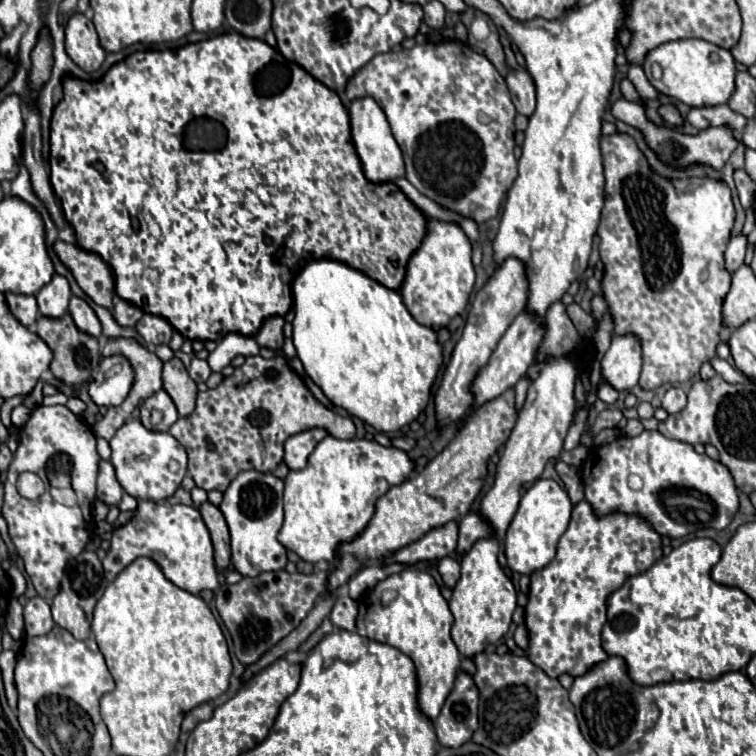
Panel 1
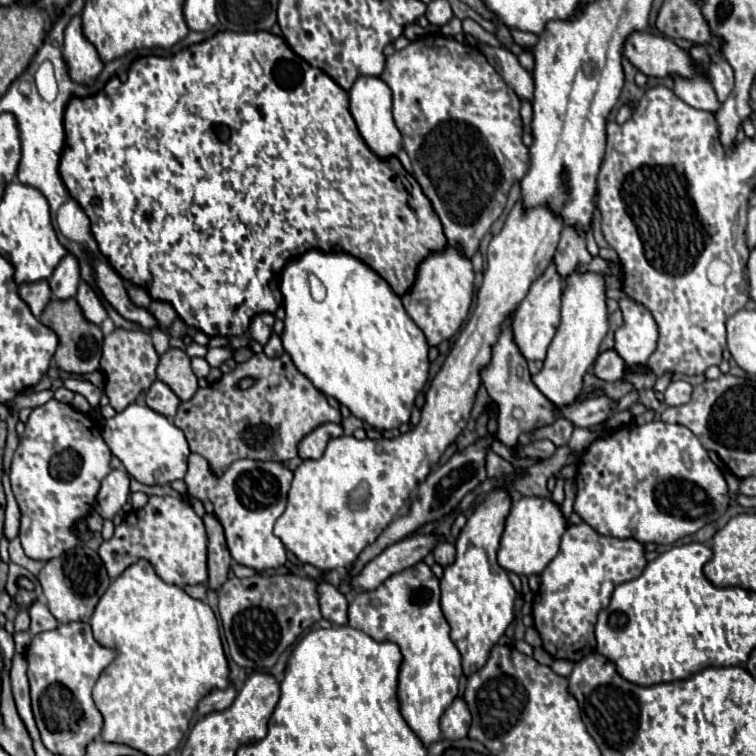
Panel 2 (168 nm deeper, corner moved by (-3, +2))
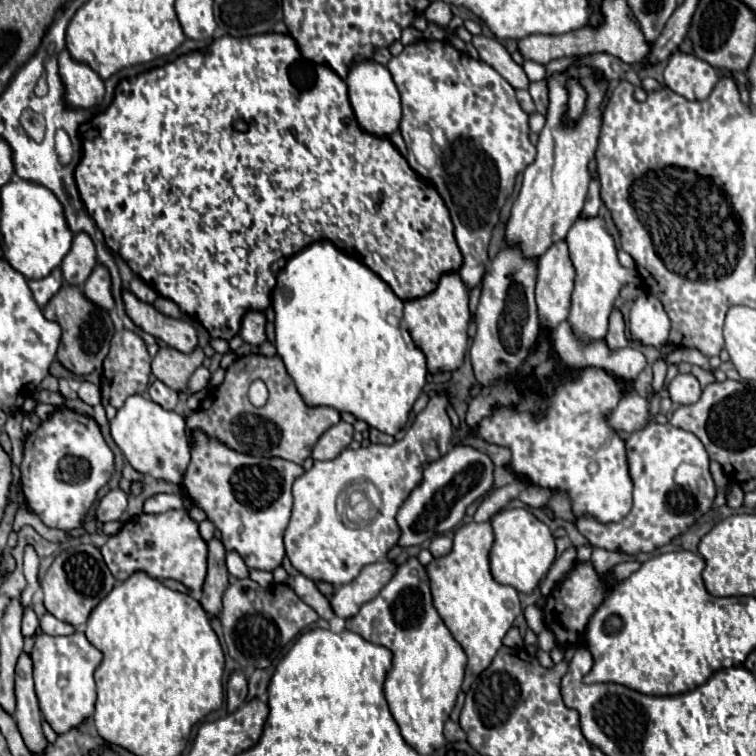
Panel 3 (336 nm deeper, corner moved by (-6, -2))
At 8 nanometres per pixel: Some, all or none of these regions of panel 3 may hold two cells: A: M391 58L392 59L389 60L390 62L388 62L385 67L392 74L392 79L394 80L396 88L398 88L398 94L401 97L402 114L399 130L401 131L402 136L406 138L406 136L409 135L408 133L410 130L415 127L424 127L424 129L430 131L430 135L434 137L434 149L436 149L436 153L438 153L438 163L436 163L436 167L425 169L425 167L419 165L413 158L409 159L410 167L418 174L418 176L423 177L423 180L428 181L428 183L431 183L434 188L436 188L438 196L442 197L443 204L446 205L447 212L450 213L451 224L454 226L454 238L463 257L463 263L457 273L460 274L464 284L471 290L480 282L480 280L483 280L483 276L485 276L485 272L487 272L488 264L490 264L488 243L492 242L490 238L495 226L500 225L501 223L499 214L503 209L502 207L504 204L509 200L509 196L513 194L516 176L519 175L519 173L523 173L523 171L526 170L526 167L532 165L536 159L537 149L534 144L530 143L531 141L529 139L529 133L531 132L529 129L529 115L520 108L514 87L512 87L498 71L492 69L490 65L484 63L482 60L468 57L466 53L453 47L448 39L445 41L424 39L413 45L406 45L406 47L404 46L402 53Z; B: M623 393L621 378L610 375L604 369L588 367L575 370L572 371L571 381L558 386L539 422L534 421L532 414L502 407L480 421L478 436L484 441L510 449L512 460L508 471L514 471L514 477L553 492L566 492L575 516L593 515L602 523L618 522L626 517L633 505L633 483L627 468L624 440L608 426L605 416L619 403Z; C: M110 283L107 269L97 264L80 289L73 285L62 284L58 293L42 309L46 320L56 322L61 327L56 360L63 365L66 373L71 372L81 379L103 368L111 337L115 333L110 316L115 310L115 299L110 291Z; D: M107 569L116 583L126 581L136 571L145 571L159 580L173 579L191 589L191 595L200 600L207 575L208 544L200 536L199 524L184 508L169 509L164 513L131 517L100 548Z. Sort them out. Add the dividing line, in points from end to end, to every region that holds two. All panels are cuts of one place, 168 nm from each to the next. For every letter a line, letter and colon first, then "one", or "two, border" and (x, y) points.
A: one
B: one
C: two, border (80, 289), (99, 308), (103, 308), (110, 313)
D: one

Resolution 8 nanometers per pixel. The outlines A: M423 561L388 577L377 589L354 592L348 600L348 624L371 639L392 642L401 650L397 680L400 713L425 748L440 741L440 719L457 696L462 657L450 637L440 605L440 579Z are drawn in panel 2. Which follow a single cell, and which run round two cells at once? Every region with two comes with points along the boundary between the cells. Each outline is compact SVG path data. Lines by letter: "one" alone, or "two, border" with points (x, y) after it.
A: one

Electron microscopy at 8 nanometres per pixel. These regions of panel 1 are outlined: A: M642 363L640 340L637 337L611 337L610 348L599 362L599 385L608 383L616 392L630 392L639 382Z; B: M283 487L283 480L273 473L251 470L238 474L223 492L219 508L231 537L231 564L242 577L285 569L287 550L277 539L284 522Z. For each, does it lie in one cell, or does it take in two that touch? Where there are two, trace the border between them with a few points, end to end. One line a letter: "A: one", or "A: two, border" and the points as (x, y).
A: one
B: one

